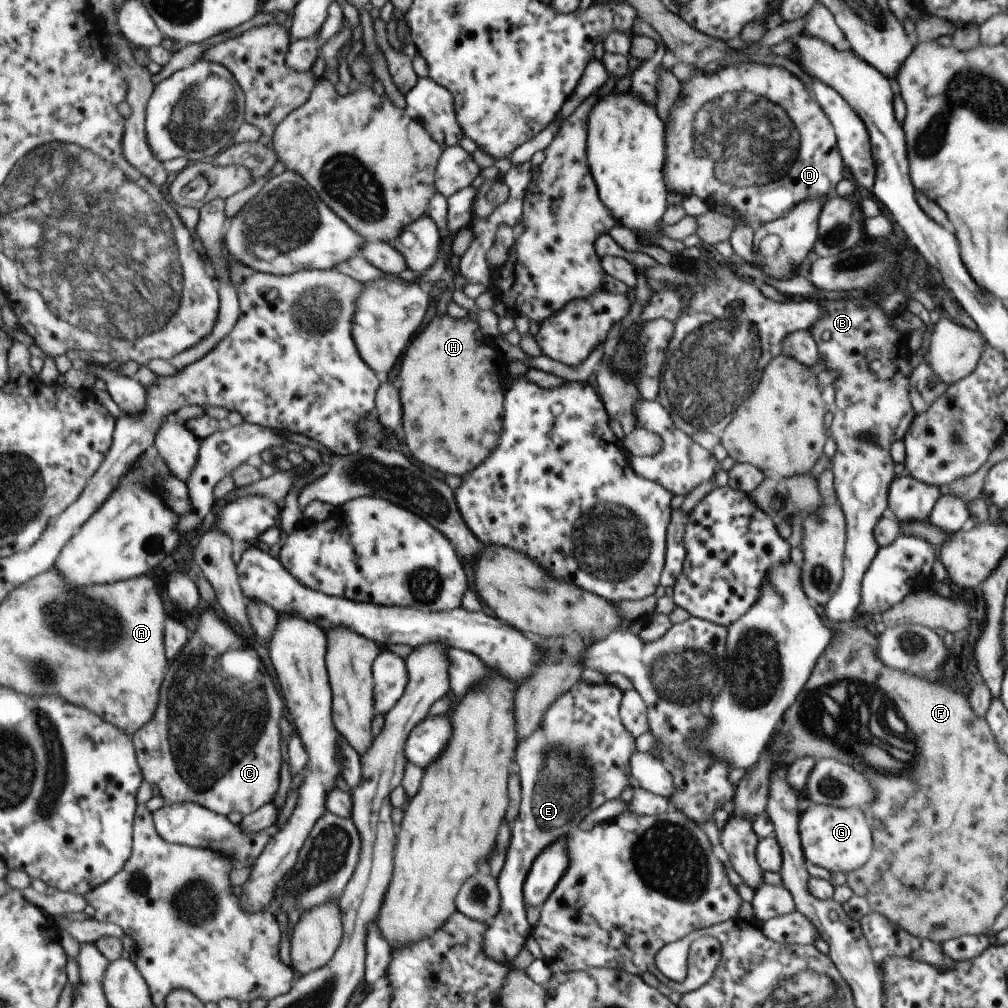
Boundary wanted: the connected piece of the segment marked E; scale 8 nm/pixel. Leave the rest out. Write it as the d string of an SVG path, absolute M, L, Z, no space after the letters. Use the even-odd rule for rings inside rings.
M579 681L552 704L534 736L520 742L516 762L520 766L522 804L512 823L504 868L497 878L502 894L501 911L488 922L485 937L487 954L495 960L511 963L530 936L524 890L535 859L544 848L577 829L590 812L608 800L620 798L630 786L628 762L636 746L634 736L622 724L621 704L622 692L616 685ZM524 784L528 784L528 800L524 800Z

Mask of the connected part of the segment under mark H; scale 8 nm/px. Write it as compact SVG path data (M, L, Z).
M449 314L436 315L428 322L428 326L414 340L411 340L408 350L402 357L400 366L400 400L402 404L402 422L403 422L403 438L406 440L406 446L412 452L413 458L418 462L440 470L442 474L452 474L452 476L464 476L470 474L477 466L480 466L496 448L498 438L502 432L502 410L504 410L504 388L502 388L502 380L506 376L505 366L502 366L502 358L498 354L498 350L494 346L490 346L490 342L486 342L484 334L480 332L477 322L472 322L469 317L456 319Z

